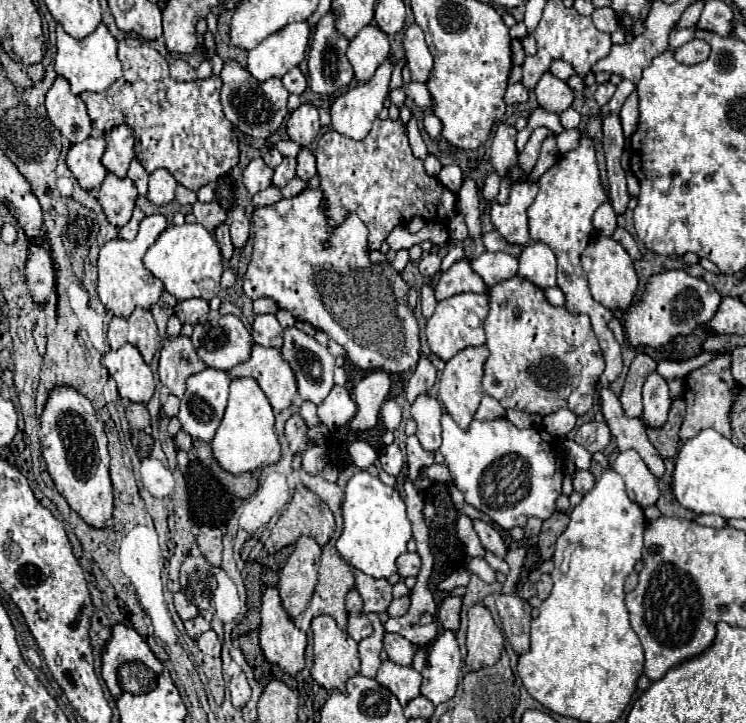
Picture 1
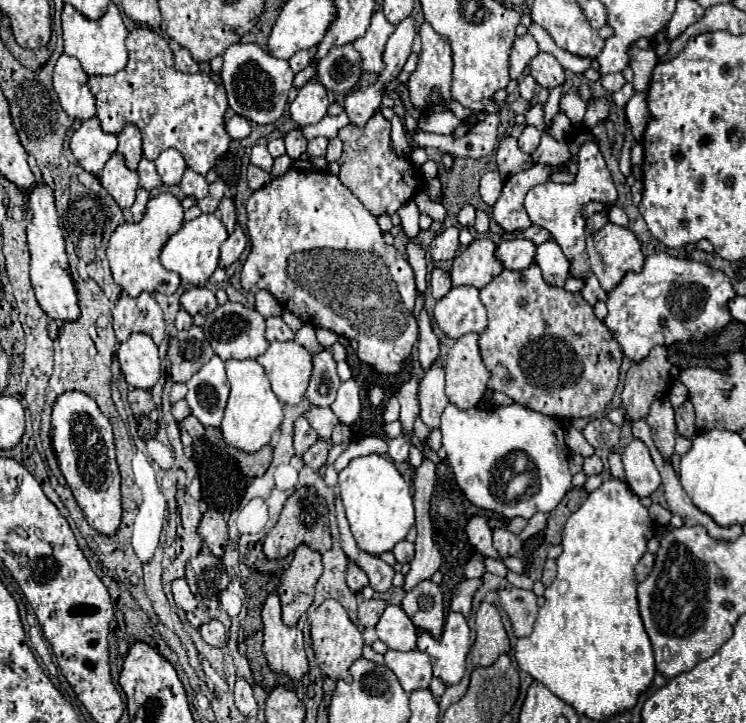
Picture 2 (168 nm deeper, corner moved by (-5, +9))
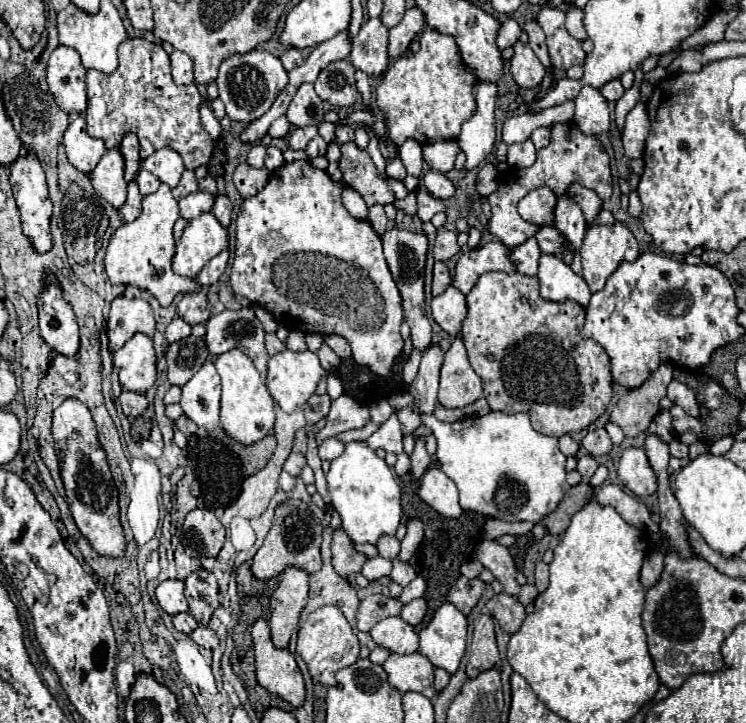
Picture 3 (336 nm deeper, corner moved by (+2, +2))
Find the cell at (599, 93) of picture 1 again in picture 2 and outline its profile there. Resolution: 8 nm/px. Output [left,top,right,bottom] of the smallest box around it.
[600,73,626,93]

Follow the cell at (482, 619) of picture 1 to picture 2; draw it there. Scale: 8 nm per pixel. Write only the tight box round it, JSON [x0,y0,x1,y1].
[472,601,510,667]

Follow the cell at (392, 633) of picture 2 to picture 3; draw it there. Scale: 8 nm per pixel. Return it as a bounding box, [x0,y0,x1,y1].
[371,616,417,654]

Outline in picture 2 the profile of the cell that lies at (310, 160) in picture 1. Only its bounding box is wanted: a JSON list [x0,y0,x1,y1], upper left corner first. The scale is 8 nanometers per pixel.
[308,137,328,157]

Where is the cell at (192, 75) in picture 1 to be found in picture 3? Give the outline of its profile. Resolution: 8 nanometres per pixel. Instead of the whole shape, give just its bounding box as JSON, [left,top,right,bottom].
[171,50,193,84]

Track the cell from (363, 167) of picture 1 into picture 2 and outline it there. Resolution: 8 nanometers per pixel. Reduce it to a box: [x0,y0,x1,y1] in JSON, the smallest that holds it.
[338,113,426,215]

